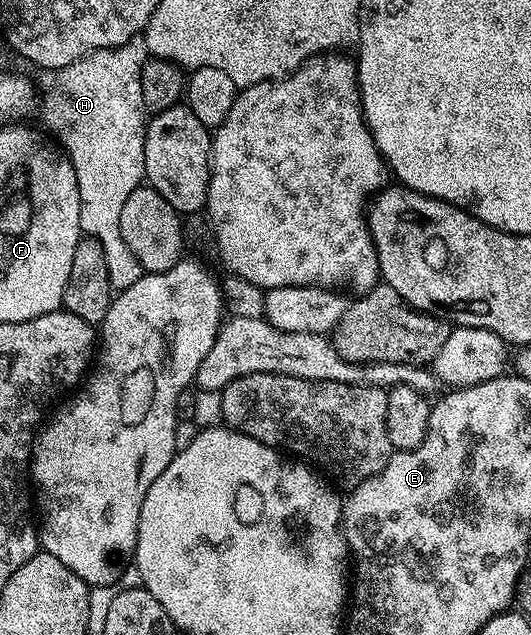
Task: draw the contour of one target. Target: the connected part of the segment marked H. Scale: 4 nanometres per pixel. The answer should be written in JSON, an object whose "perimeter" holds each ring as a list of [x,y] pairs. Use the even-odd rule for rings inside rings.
{"perimeter":[[[136,38],[116,48],[90,52],[88,56],[82,56],[69,66],[54,69],[50,74],[44,75],[47,77],[43,80],[42,127],[58,141],[62,151],[71,160],[81,194],[80,233],[101,242],[101,248],[105,250],[105,266],[109,269],[109,282],[116,293],[133,286],[133,282],[137,282],[145,274],[133,250],[129,250],[129,246],[125,246],[125,238],[121,238],[121,210],[125,207],[129,194],[133,194],[133,190],[141,187],[145,180],[143,171],[149,113],[143,107],[141,98],[141,66],[145,66],[148,58],[147,45],[142,39]]]}

